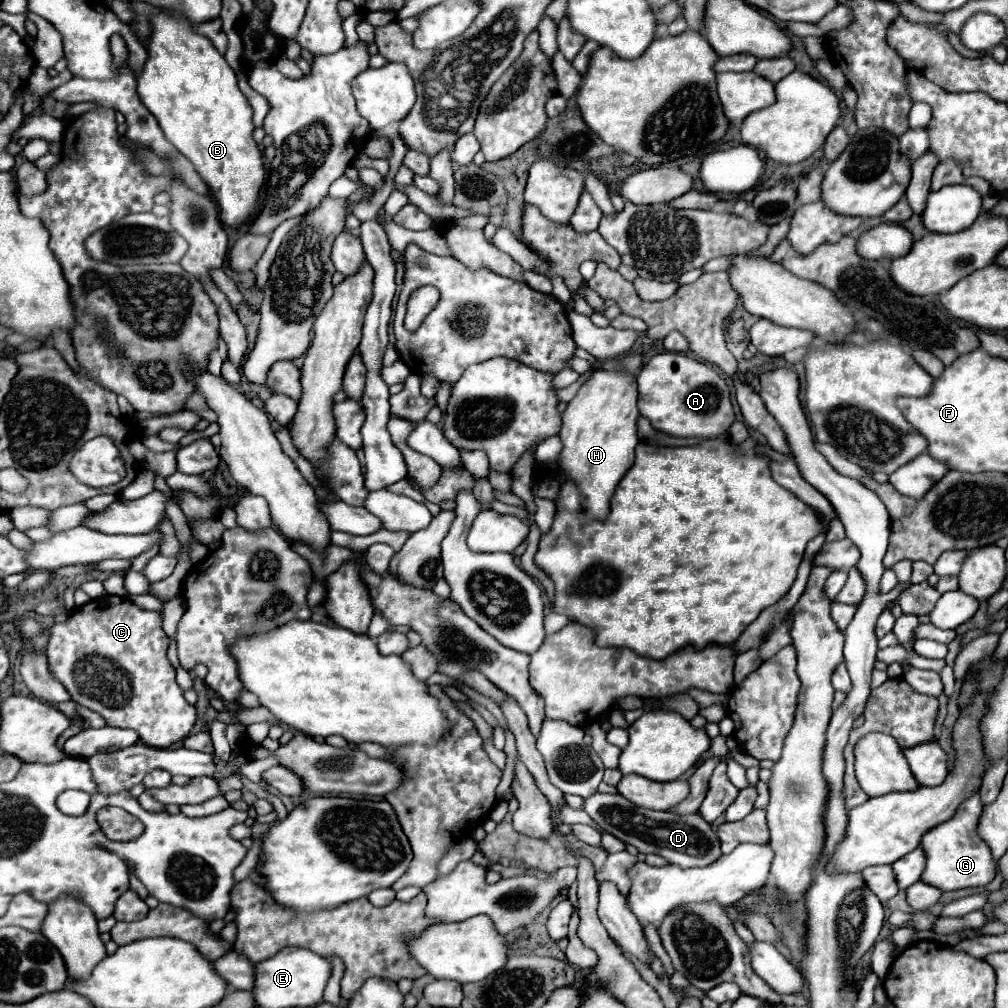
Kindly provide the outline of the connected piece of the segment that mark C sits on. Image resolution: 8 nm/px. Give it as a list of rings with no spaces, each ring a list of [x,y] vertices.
[[[106,595],[74,609],[66,623],[56,623],[52,627],[48,661],[50,671],[68,689],[70,697],[102,715],[106,725],[132,729],[150,747],[170,747],[192,731],[196,723],[196,707],[184,699],[184,691],[176,683],[176,669],[166,657],[168,645],[170,639],[162,631],[162,615],[158,611],[146,611],[136,607],[130,599]]]

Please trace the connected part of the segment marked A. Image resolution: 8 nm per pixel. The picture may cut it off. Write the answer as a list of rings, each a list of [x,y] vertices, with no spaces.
[[[680,353],[654,355],[638,373],[638,407],[650,423],[676,437],[720,437],[734,421],[728,383],[706,363]]]

